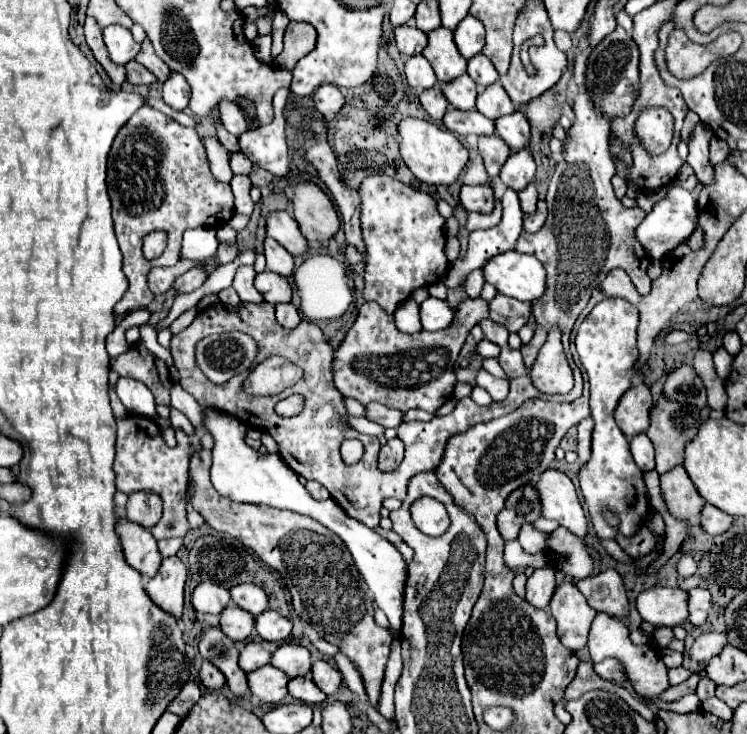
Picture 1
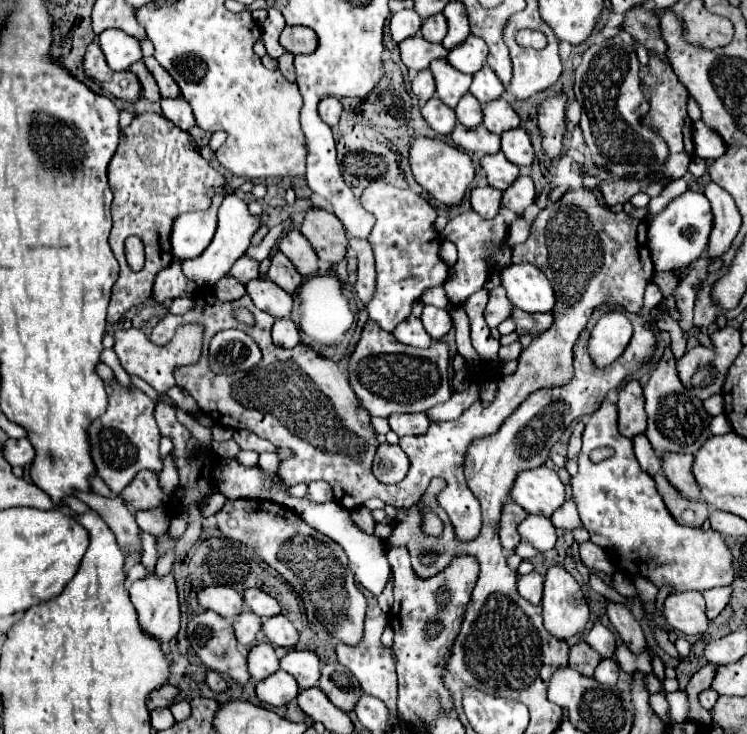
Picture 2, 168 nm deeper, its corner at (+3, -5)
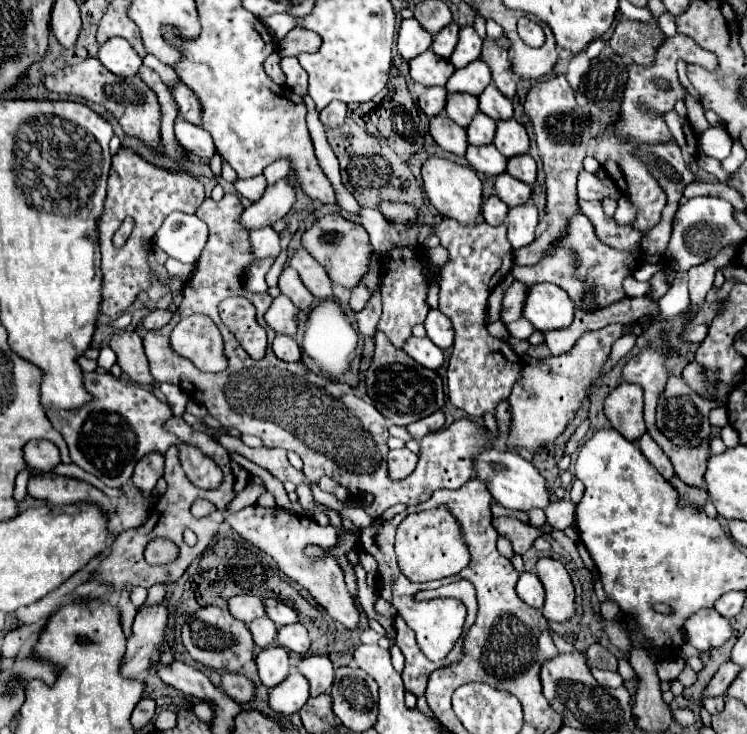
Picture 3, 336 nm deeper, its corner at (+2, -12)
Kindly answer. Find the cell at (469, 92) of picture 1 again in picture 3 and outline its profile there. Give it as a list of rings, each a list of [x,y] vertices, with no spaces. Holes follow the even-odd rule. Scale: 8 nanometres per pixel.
[[[482,112],[472,120],[470,128],[466,128],[468,132],[468,142],[474,146],[486,146],[492,144],[494,140],[494,132],[496,132],[496,122],[490,120],[488,116],[482,116]]]

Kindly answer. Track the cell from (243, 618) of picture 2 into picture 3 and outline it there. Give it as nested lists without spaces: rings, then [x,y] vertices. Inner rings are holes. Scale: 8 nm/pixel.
[[[258,618],[258,620],[250,622],[248,628],[250,628],[252,636],[254,636],[256,646],[260,646],[260,648],[268,648],[270,644],[274,644],[276,634],[278,634],[278,628],[270,618]]]

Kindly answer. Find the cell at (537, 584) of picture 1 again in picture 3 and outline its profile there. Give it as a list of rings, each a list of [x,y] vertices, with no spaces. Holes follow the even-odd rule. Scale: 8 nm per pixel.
[[[522,572],[520,574],[520,580],[516,584],[516,592],[528,606],[542,608],[542,604],[544,604],[542,582],[538,580],[538,576],[534,572]]]

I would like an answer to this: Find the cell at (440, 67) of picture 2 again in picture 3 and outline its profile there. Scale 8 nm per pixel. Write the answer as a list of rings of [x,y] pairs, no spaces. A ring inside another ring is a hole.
[[[448,94],[448,96],[450,100],[446,102],[446,114],[462,128],[468,128],[470,120],[480,112],[478,98],[470,94]]]

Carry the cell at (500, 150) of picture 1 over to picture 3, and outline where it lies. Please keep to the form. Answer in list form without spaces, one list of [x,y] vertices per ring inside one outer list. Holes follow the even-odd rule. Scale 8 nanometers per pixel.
[[[502,174],[502,176],[496,176],[496,190],[498,190],[498,196],[510,206],[520,206],[520,204],[526,204],[530,200],[530,194],[532,194],[532,188],[528,184],[522,184],[514,178],[510,178],[510,174]]]

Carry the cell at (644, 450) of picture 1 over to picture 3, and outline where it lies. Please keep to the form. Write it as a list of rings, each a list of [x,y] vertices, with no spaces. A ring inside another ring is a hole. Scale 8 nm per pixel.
[[[644,434],[640,440],[638,440],[638,446],[640,446],[640,450],[644,452],[644,456],[658,468],[658,472],[666,478],[666,480],[670,480],[672,476],[674,476],[674,468],[672,468],[672,462],[670,462],[670,458],[662,452],[662,448],[650,438],[650,434]]]

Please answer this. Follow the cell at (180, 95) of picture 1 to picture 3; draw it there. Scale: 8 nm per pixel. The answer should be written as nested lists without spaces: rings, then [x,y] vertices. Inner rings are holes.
[[[182,118],[176,120],[176,138],[186,152],[192,152],[204,160],[210,160],[216,154],[212,136],[204,128],[194,126]]]

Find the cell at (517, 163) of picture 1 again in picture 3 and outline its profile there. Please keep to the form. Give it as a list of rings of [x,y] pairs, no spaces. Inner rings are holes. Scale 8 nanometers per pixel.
[[[532,202],[522,204],[522,208],[512,208],[504,224],[508,228],[508,242],[512,250],[520,250],[536,238],[534,230],[538,224],[538,210]]]

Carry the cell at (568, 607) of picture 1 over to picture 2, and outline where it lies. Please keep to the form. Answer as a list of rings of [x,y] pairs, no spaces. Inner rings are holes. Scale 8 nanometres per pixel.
[[[563,567],[547,571],[541,605],[545,629],[553,637],[567,641],[573,635],[583,635],[589,621],[589,605],[579,583]]]

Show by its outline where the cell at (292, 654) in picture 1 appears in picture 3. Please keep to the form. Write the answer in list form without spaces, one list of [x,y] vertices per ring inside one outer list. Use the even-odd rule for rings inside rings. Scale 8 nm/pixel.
[[[308,656],[298,664],[298,670],[310,680],[312,696],[320,696],[332,688],[334,666],[326,656]]]

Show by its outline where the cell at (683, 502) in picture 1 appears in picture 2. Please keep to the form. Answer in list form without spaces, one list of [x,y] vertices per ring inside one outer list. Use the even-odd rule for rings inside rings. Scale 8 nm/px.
[[[669,453],[669,457],[665,457],[663,461],[663,475],[667,477],[667,481],[689,501],[699,501],[701,493],[699,487],[695,483],[695,477],[691,473],[691,465],[693,465],[693,455],[679,455],[679,453]]]

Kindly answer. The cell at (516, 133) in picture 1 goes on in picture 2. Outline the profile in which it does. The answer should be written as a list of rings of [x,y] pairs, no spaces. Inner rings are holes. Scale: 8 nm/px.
[[[523,127],[517,129],[509,129],[505,133],[501,133],[501,151],[505,153],[505,157],[515,163],[515,165],[523,165],[529,167],[533,163],[533,145],[529,141],[529,135],[525,133]]]

